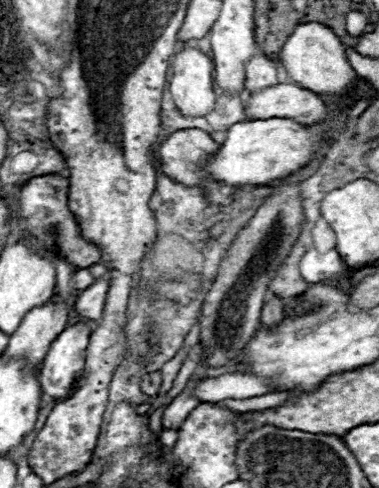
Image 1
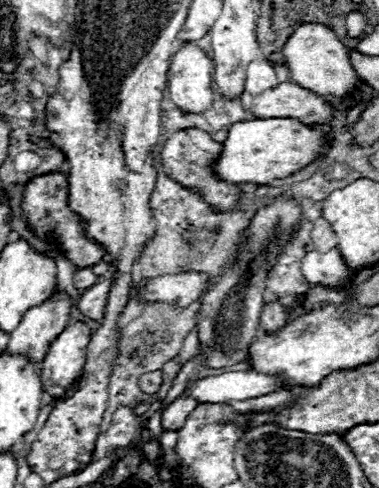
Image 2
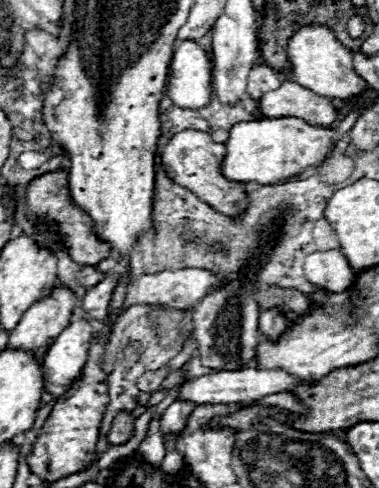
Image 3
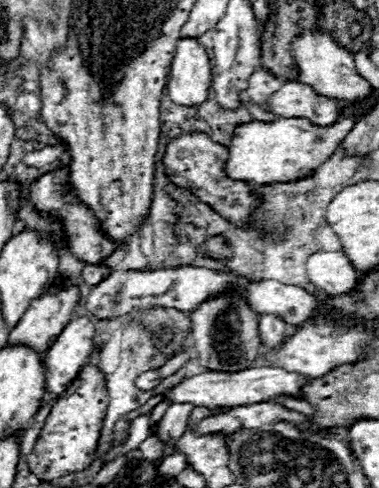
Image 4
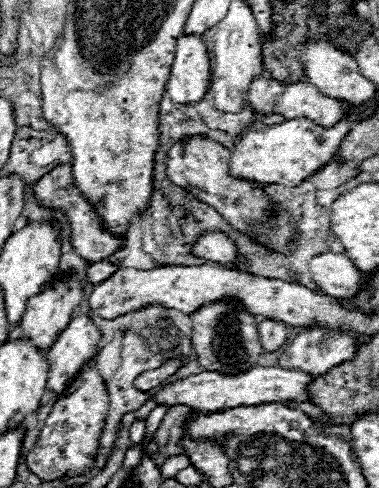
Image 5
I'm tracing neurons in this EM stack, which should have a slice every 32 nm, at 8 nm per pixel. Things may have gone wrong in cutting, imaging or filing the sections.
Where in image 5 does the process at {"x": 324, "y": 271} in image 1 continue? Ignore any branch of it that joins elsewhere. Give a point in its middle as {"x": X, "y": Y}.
{"x": 339, "y": 278}

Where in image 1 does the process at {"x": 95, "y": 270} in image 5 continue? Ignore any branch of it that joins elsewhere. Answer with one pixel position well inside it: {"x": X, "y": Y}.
{"x": 80, "y": 281}

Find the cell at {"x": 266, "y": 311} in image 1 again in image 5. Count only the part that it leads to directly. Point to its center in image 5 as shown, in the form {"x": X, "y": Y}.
{"x": 273, "y": 334}

